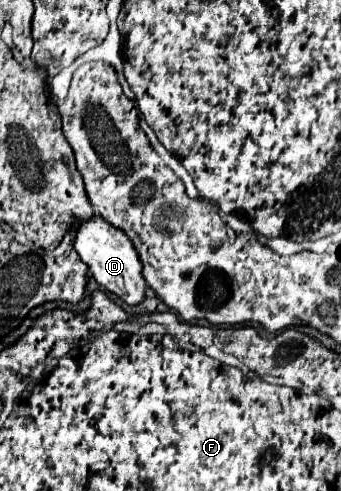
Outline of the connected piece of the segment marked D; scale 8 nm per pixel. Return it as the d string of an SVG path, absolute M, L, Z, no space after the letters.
M91 216L89 220L83 220L75 230L75 242L73 242L79 258L89 266L93 278L107 290L119 296L127 304L139 304L145 298L145 280L141 274L141 260L135 252L135 246L123 234L119 228L113 228L107 220L101 216Z

